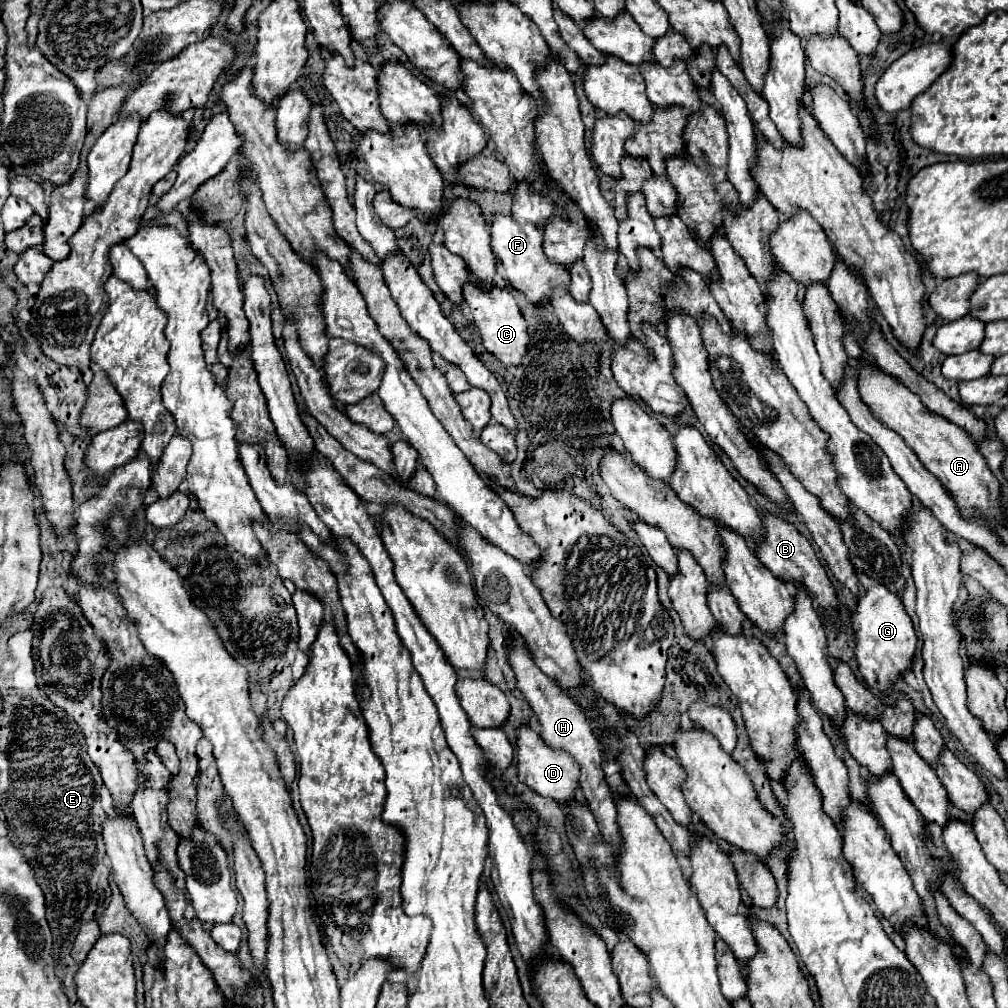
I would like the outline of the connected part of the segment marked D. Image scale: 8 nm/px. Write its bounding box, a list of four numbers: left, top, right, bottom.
[517,727,579,803]

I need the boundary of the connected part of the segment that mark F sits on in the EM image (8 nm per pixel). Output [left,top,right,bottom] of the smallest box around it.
[489,215,569,305]

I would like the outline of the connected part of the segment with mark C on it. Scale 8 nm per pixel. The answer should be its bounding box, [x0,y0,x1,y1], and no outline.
[463,283,529,365]

